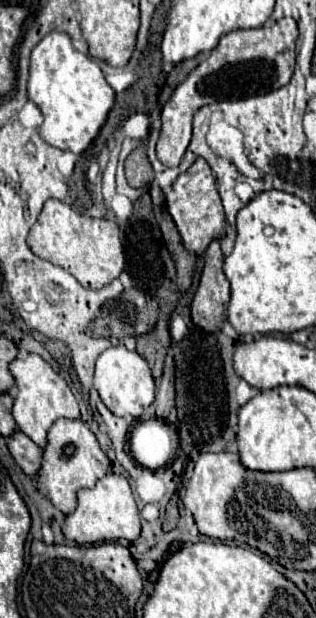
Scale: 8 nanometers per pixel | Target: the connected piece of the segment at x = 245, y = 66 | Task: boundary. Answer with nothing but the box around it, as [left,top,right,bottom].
[157,17,299,168]

